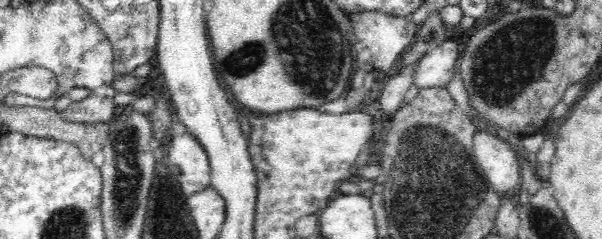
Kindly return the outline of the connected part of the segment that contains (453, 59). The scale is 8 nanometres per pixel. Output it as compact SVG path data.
M452 39L428 50L418 62L414 84L421 89L448 86L457 74L458 56L458 43Z

